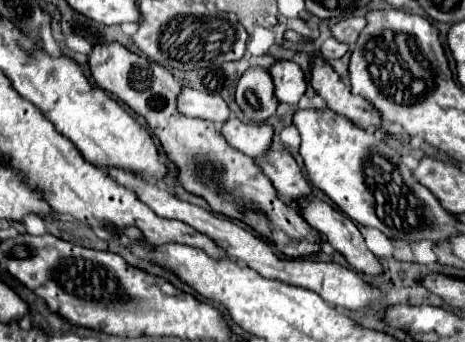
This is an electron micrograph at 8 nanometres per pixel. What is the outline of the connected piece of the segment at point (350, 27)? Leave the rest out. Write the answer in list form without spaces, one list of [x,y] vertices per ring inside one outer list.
[[[356,16],[356,18],[346,18],[346,20],[340,20],[336,24],[332,24],[332,36],[336,40],[342,40],[342,42],[356,42],[360,30],[366,26],[366,20]]]

